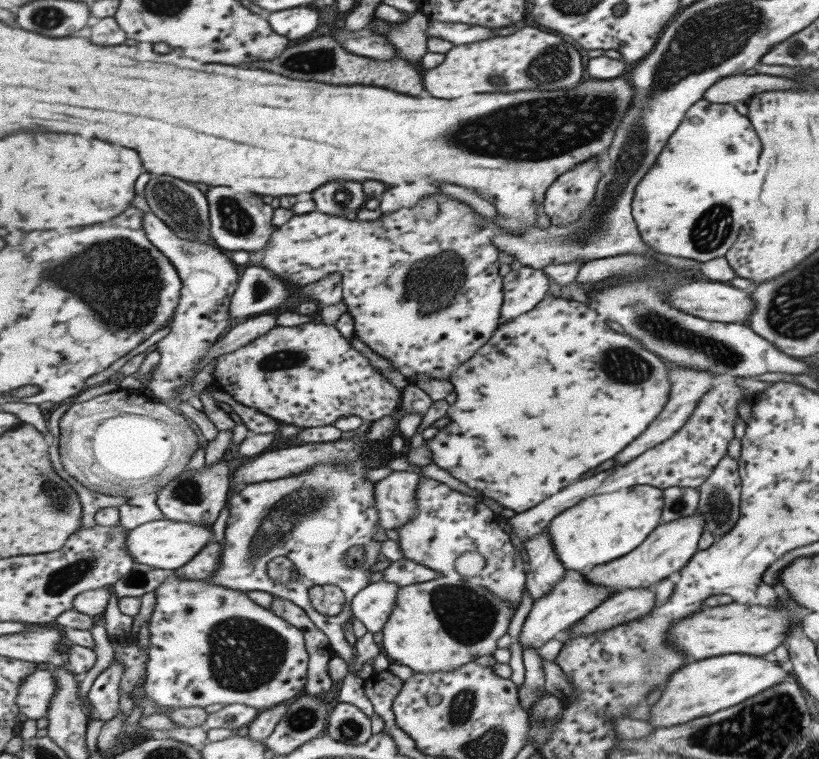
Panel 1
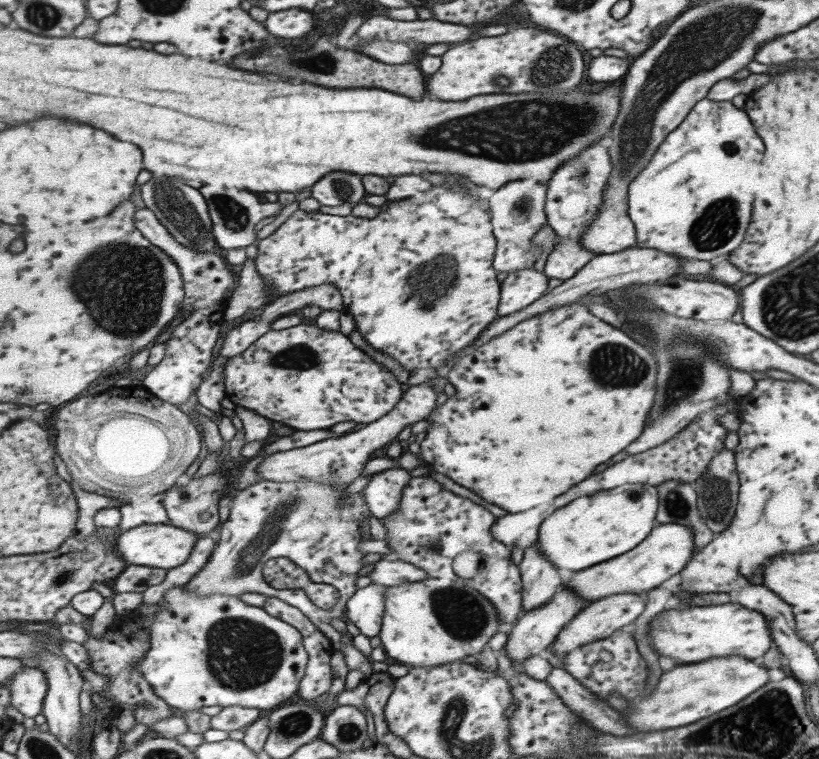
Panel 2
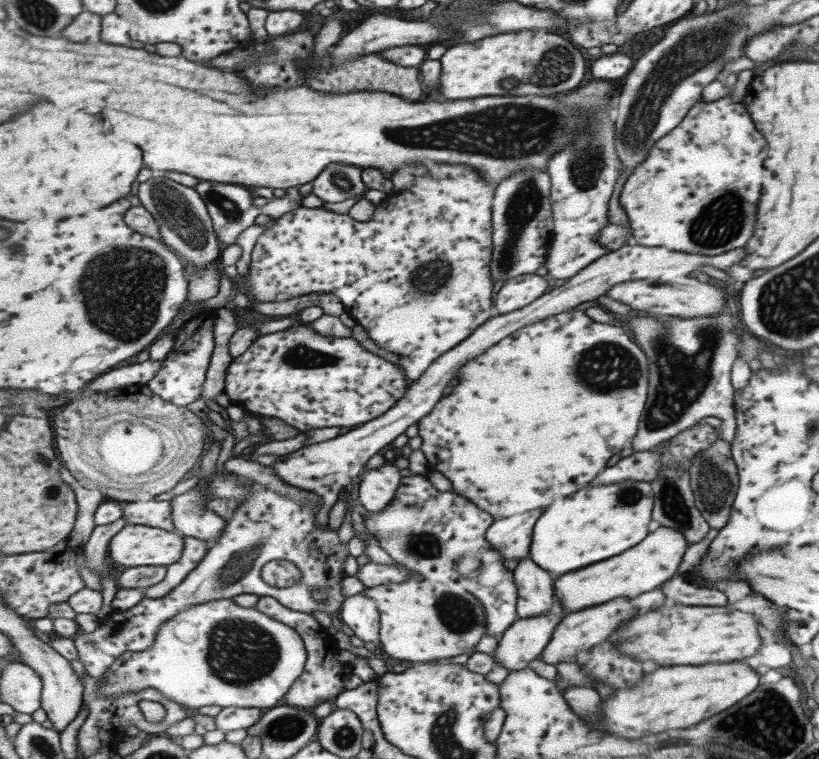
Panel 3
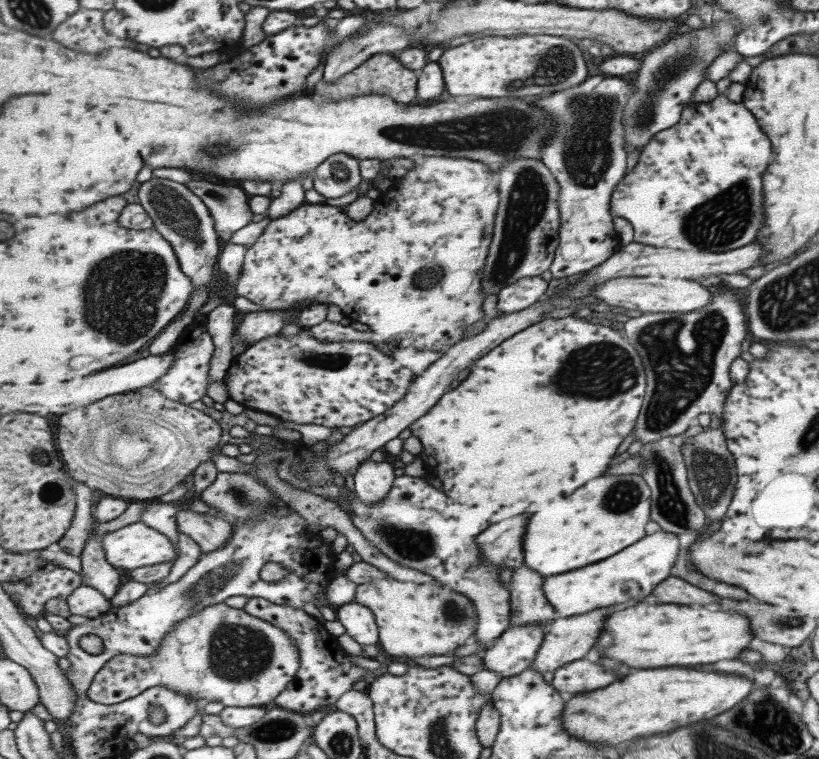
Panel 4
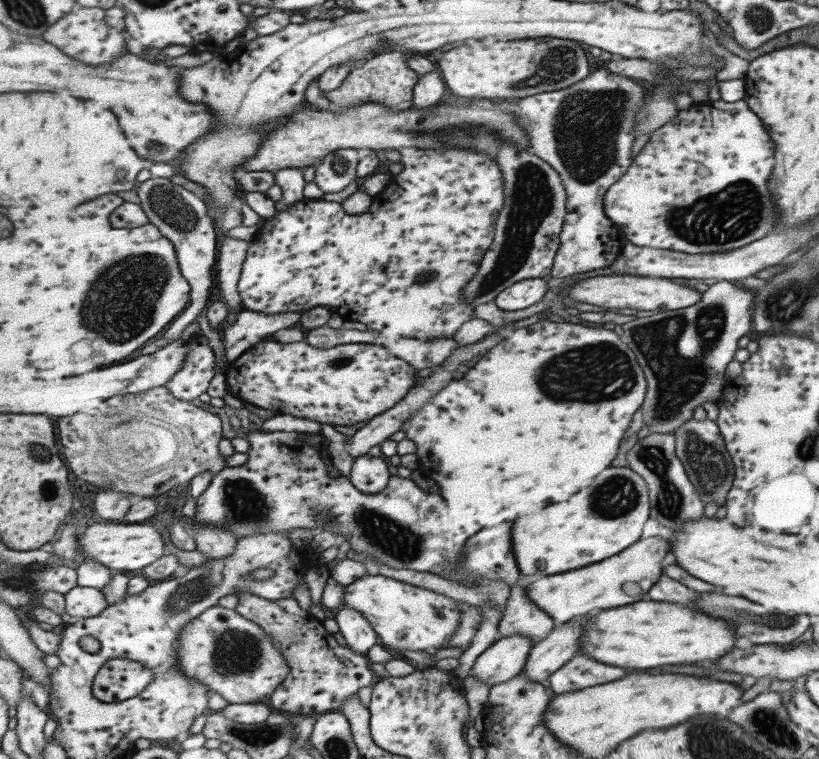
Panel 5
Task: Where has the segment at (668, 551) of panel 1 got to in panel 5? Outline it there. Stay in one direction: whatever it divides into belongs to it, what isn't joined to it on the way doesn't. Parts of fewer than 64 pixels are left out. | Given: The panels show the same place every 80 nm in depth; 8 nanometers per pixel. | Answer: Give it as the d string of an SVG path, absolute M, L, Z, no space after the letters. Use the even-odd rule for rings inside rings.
M657 536L647 537L637 541L633 546L621 552L621 556L613 556L613 560L605 560L605 564L595 564L593 568L577 570L577 572L565 572L565 574L551 575L540 578L529 585L529 597L537 603L547 614L550 614L555 620L556 627L570 622L576 618L587 617L593 610L607 610L607 608L617 608L629 604L629 598L635 598L633 602L641 600L645 594L649 593L649 588L653 582L658 580L659 562L667 554L667 548L670 548L668 538L657 538Z

